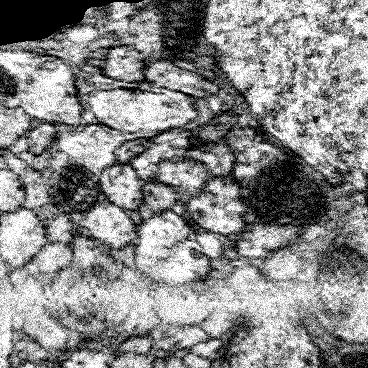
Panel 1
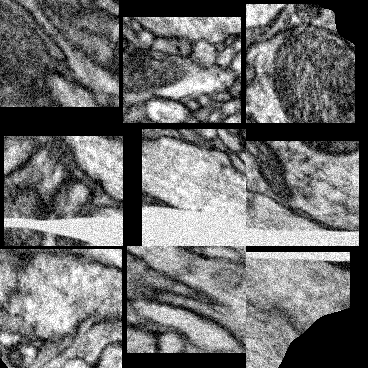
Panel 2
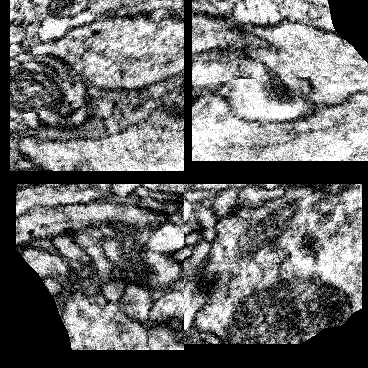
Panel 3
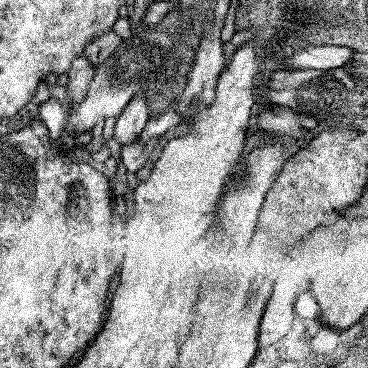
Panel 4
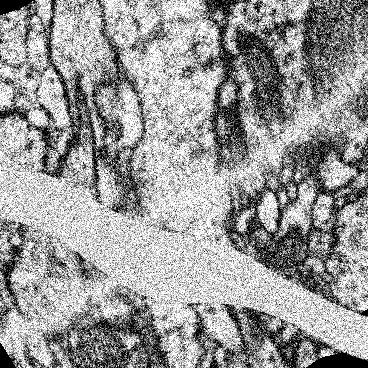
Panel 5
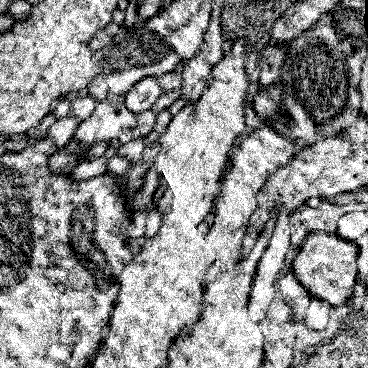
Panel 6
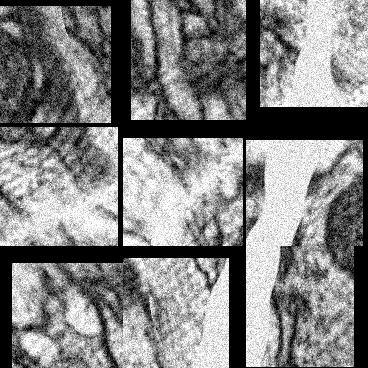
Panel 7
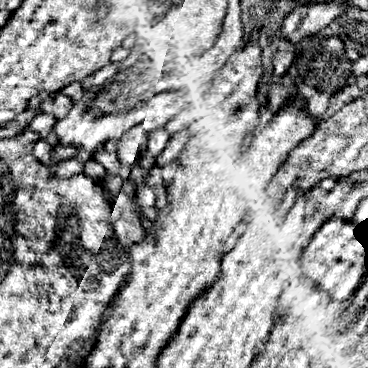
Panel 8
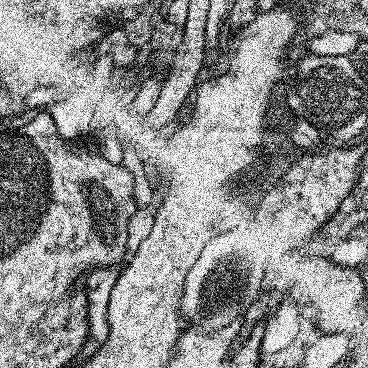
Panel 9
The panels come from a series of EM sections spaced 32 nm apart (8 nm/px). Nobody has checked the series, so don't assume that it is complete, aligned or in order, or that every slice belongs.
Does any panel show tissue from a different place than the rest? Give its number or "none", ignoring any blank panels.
1

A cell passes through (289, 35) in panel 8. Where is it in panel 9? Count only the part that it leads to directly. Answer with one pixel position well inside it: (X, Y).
(332, 44)

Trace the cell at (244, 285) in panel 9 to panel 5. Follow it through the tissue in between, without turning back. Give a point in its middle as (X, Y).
(120, 105)

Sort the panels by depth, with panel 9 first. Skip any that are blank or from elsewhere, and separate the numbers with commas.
9, 7, 3, 5, 4, 2, 6, 8

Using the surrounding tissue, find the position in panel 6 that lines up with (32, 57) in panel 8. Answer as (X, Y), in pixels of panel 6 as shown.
(55, 52)

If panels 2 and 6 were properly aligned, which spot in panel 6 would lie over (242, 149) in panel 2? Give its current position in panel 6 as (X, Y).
(136, 212)

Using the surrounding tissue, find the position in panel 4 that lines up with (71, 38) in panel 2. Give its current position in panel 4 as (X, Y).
(207, 25)

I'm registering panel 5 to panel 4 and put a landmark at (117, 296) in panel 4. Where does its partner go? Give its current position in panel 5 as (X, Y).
(203, 6)

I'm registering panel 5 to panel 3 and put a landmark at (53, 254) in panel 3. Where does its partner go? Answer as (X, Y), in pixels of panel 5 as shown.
(294, 346)

